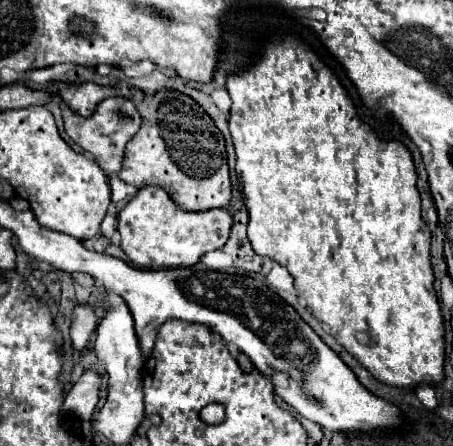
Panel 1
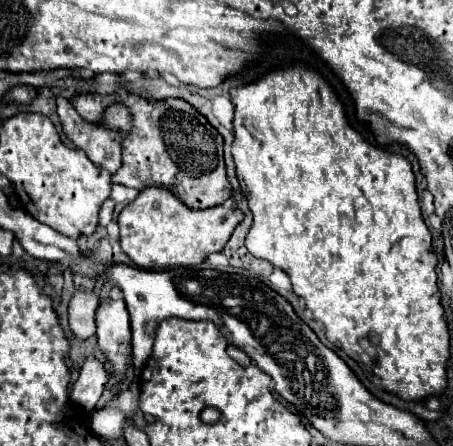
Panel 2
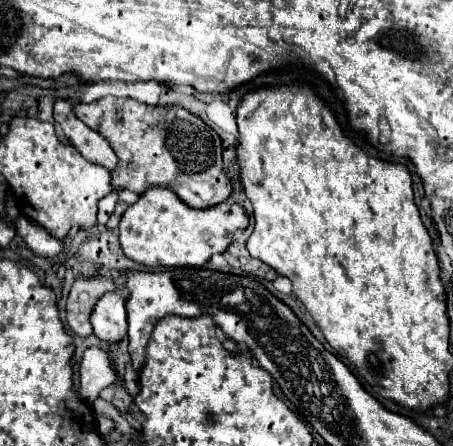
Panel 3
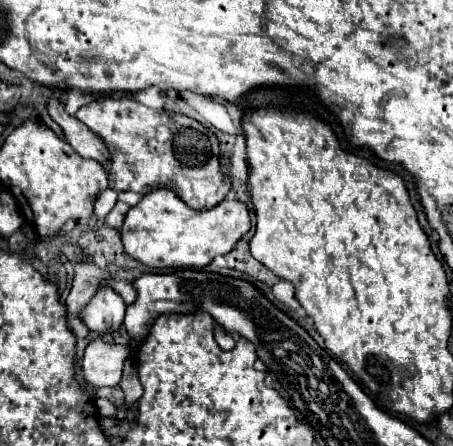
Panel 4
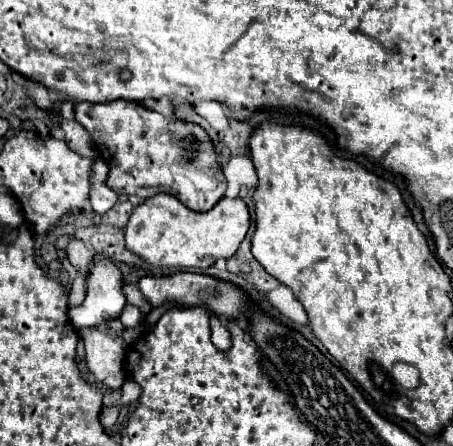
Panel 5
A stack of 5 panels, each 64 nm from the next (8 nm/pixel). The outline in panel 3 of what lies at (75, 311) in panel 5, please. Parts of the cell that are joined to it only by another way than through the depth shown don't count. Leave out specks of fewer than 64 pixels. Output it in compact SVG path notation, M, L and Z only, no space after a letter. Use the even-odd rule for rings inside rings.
M106 292L100 296L98 304L92 308L92 328L102 344L116 344L126 336L128 318L126 318L126 300L116 292Z

